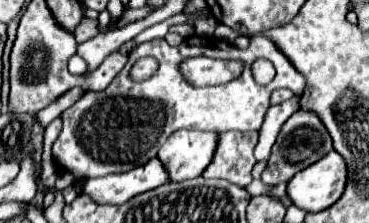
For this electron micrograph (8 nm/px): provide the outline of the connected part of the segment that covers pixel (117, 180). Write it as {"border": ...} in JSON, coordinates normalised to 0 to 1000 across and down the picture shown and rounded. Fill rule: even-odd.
{"border":[[[415,704],[393,740],[360,758],[360,767],[344,767],[344,776],[236,803],[225,830],[225,865],[252,883],[263,910],[322,919],[377,865],[409,857],[409,848],[453,821],[453,812],[458,812],[453,758],[442,749],[436,713]]]}

